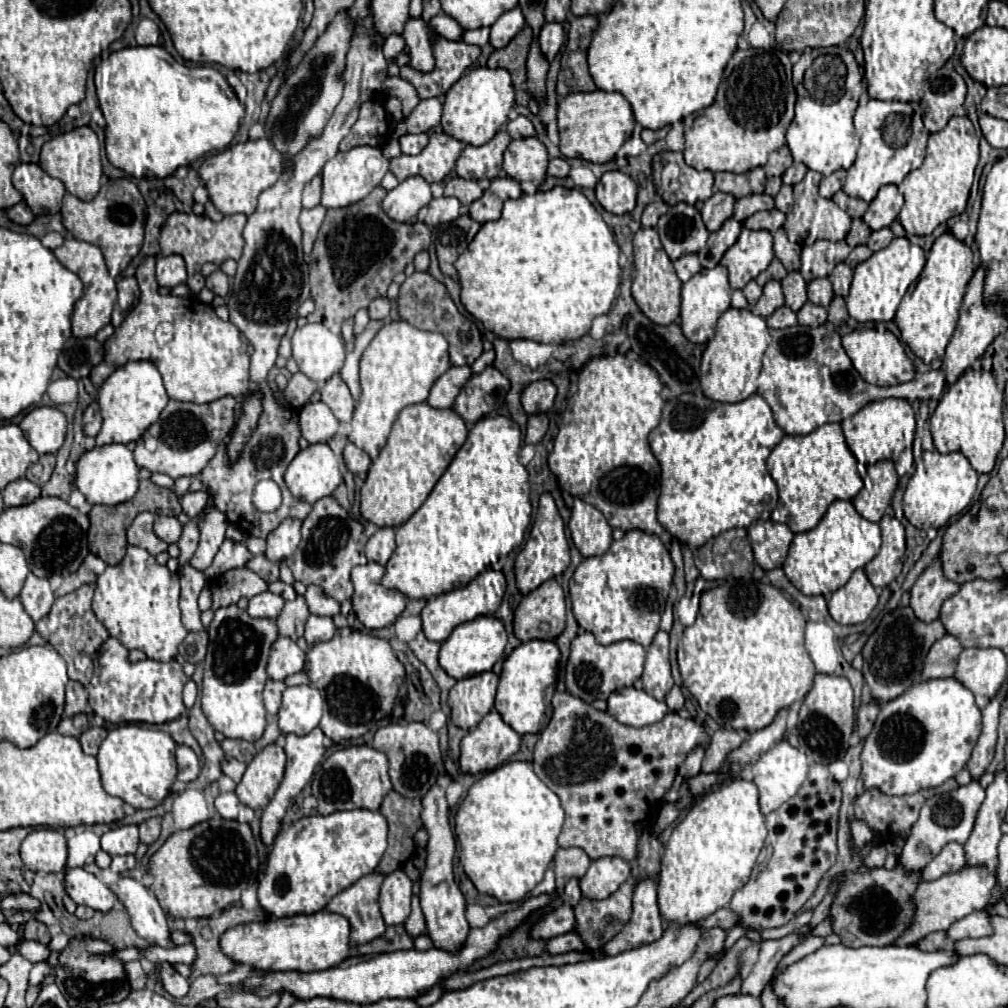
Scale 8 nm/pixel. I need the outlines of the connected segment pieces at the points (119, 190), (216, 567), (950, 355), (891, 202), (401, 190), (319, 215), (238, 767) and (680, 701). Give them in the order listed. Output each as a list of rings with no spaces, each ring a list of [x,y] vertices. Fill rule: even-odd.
[[[108,179],[92,201],[82,201],[66,193],[60,213],[64,227],[72,233],[72,237],[100,247],[112,277],[118,277],[140,253],[144,241],[146,203],[130,179]]]
[[[226,539],[222,543],[222,547],[218,549],[212,565],[204,571],[204,575],[206,575],[208,581],[214,581],[214,577],[226,573],[228,569],[244,567],[250,561],[250,557],[252,557],[252,553],[246,549],[244,543],[236,543],[236,541]]]
[[[978,269],[966,289],[962,307],[960,307],[960,319],[958,319],[958,327],[946,347],[946,353],[942,357],[942,373],[944,373],[944,381],[946,387],[950,387],[954,381],[958,381],[958,377],[964,375],[966,369],[972,367],[974,361],[978,361],[986,347],[994,341],[994,337],[1004,329],[1004,313],[1002,313],[1002,305],[1000,303],[990,303],[986,305],[984,301],[984,269]]]
[[[884,185],[878,191],[878,195],[874,197],[874,201],[870,203],[870,207],[862,219],[870,225],[872,231],[884,229],[898,217],[902,205],[904,205],[904,199],[902,199],[900,191],[896,189],[896,185]]]
[[[408,177],[406,181],[402,181],[398,187],[394,187],[392,191],[388,191],[388,195],[382,201],[382,207],[386,209],[388,217],[394,221],[410,221],[412,217],[416,217],[416,213],[426,207],[432,199],[432,191],[430,191],[430,183],[420,177]]]
[[[316,205],[312,209],[302,209],[300,213],[300,227],[302,227],[302,239],[304,239],[304,253],[310,255],[314,239],[318,235],[318,229],[324,221],[326,209],[322,205]]]
[[[224,757],[224,761],[222,761],[222,773],[224,773],[224,775],[228,775],[232,781],[240,783],[240,779],[242,779],[244,771],[246,771],[246,763],[234,761],[232,757]]]
[[[674,687],[674,689],[668,693],[666,705],[668,705],[670,711],[678,711],[678,709],[682,709],[682,705],[684,705],[684,697],[682,697],[682,693],[680,693],[678,687]]]

